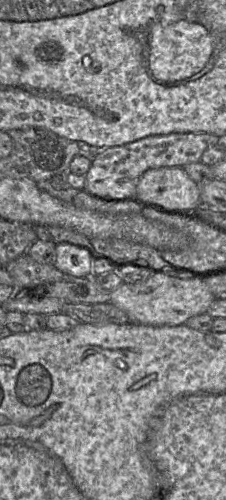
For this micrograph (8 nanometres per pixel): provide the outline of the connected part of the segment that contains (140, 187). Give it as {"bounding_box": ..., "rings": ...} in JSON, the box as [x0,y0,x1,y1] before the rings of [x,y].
{"bounding_box":[135,167,202,211],"rings":[[[162,167],[144,172],[137,184],[135,199],[160,210],[190,211],[202,206],[200,185],[192,180],[182,167]]]}

